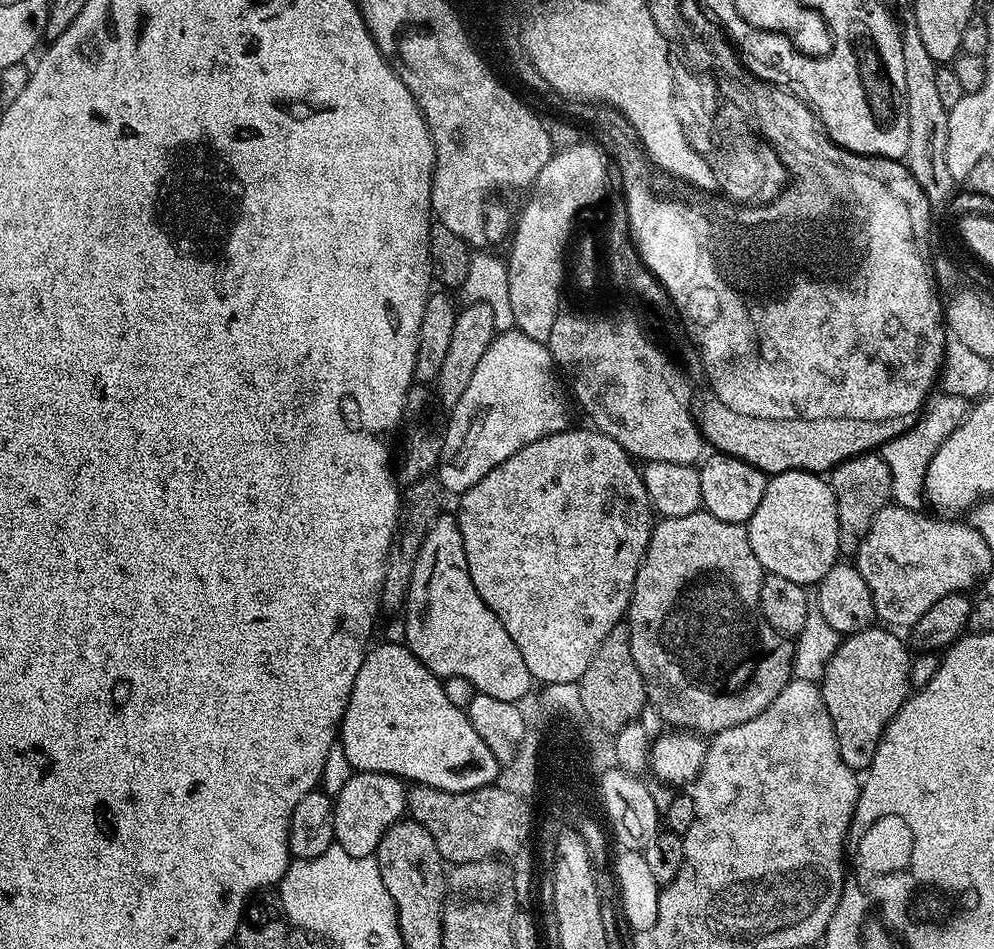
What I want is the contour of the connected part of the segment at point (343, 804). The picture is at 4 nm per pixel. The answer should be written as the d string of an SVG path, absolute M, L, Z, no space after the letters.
M353 771L346 786L334 796L335 843L354 858L373 855L386 830L401 820L407 806L406 784L400 777L385 772Z

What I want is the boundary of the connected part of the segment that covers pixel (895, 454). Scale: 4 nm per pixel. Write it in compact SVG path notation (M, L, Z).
M943 391L933 393L925 401L923 414L907 431L900 433L881 445L878 454L883 458L892 474L892 500L904 509L919 511L924 504L923 493L926 470L937 452L938 446L953 432L967 416L969 401Z

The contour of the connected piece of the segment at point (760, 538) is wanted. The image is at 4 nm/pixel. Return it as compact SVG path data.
M806 471L777 472L758 502L758 510L746 525L750 550L765 573L782 574L790 582L805 586L819 585L820 580L840 556L836 499L829 481Z

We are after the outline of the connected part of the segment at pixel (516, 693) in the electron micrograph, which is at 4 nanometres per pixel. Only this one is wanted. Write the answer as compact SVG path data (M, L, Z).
M442 514L430 526L414 562L407 608L403 639L435 676L466 678L477 692L490 694L490 698L502 698L502 702L511 704L523 701L523 696L534 687L522 650L514 646L514 638L506 634L506 626L502 626L494 610L482 602L470 578L455 515Z

